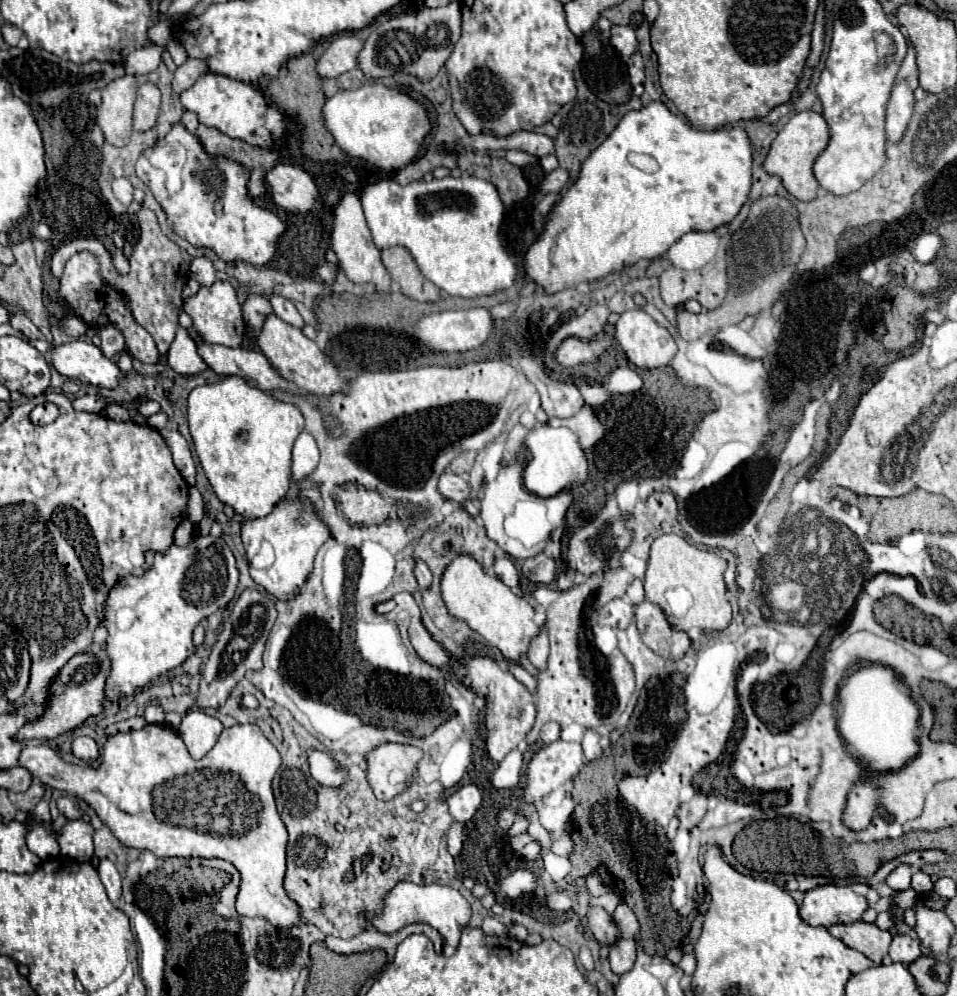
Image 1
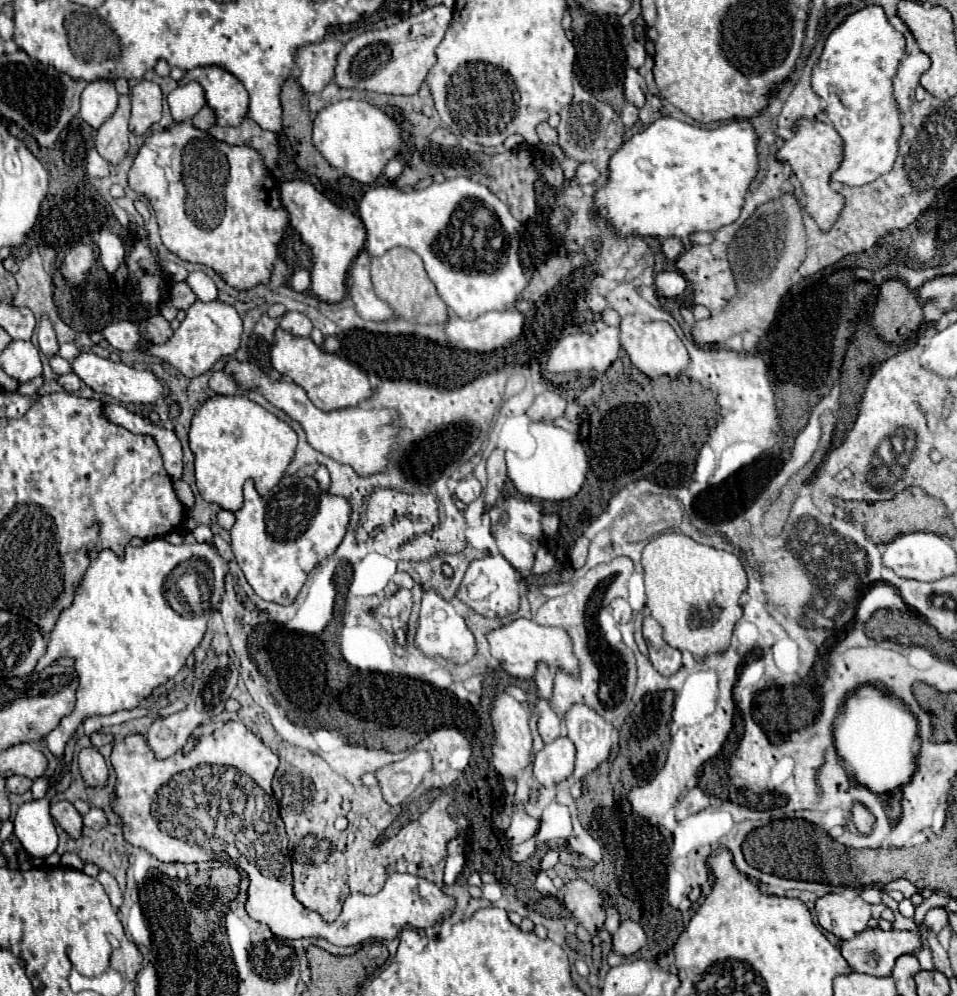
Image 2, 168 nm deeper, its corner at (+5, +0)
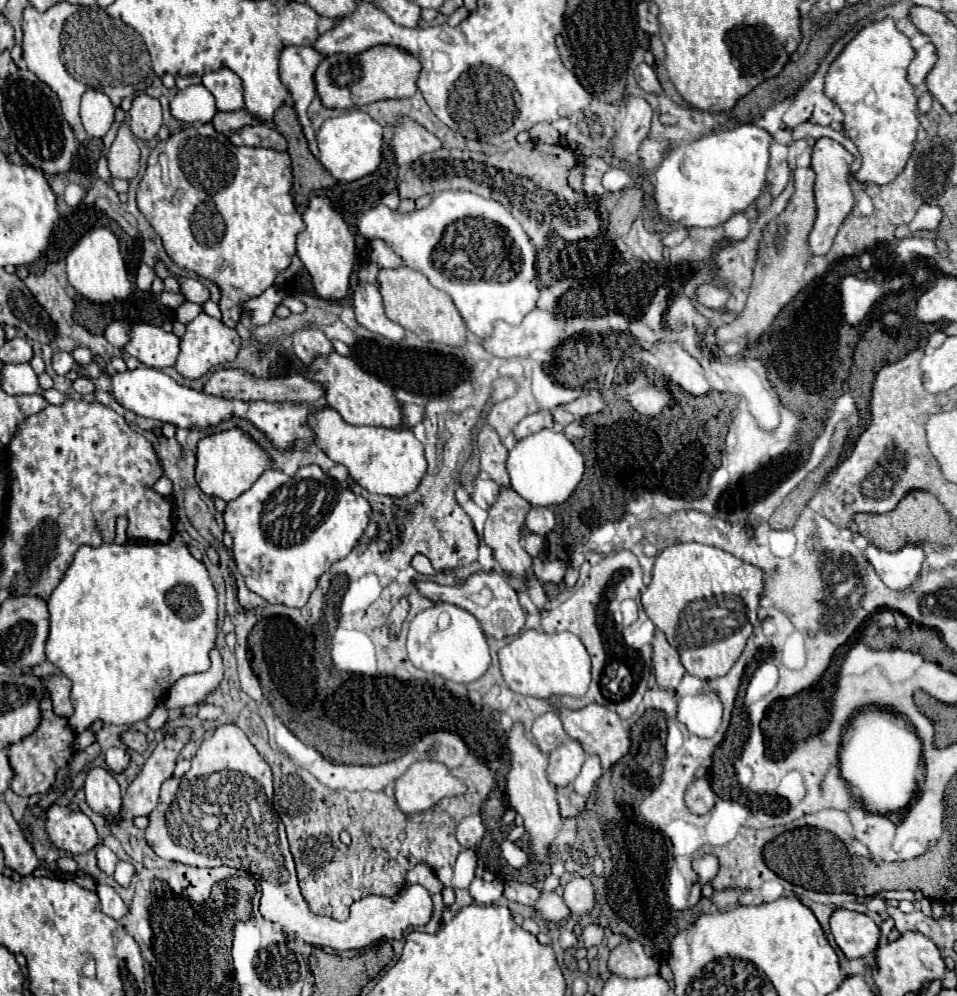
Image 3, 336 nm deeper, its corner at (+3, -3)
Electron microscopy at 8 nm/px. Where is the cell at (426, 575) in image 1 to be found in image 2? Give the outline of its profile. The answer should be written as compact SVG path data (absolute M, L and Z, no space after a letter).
M425 591L423 593L423 603L419 611L419 625L415 633L415 647L425 655L425 657L443 657L451 663L467 663L475 657L477 653L477 643L473 633L467 629L465 619L453 609L449 601L445 601L441 595L435 591Z

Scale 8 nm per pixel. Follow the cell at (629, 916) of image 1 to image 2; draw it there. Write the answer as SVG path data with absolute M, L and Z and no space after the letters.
M623 921L619 931L613 935L613 953L621 957L635 955L645 945L645 931L635 921Z

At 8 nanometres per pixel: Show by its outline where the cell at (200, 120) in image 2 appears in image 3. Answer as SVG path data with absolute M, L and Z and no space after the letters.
M237 110L237 112L217 112L211 120L211 124L215 126L217 132L221 134L231 134L247 124L259 124L259 120L255 120L253 116L249 116L247 110Z

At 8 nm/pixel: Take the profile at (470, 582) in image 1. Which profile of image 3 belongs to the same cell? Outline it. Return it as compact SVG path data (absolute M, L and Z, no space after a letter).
M525 630L521 632L521 636L515 636L509 644L505 644L499 652L499 666L501 666L501 674L505 678L505 684L519 694L527 694L527 696L537 696L537 698L549 698L551 694L557 696L583 696L589 688L591 682L591 662L587 660L587 650L583 646L583 642L571 634L571 632L559 632L559 634L545 634L545 632L537 632L537 630Z

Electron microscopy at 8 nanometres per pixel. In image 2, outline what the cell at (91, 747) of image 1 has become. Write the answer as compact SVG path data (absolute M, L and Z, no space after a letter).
M81 749L79 753L79 769L87 787L105 787L109 779L109 769L105 765L103 755L97 749Z

